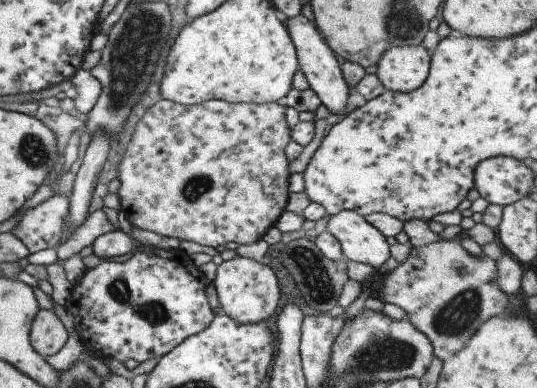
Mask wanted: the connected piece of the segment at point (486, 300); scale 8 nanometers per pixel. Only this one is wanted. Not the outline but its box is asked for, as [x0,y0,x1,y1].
[369,240,507,361]

